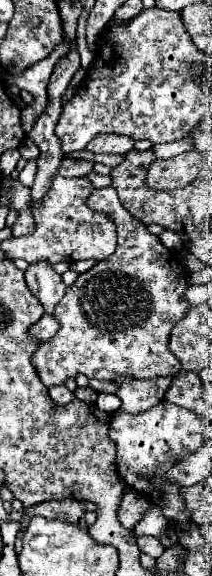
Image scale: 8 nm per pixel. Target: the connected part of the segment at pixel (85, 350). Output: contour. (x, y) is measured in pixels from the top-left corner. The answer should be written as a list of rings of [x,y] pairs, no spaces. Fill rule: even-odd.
[[[113,187],[95,189],[87,205],[109,213],[115,221],[117,251],[81,273],[55,307],[55,317],[61,327],[33,357],[43,385],[63,385],[67,377],[77,377],[77,373],[105,381],[115,381],[117,375],[135,379],[175,375],[181,365],[169,351],[169,333],[189,309],[183,297],[187,289],[187,269],[163,247],[159,237],[151,235],[139,219],[123,209]]]

